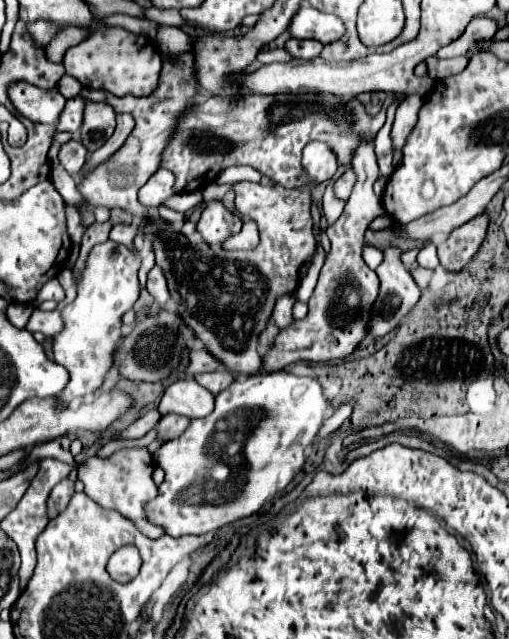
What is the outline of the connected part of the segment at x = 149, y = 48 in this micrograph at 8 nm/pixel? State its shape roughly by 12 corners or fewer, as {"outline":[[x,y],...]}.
{"outline":[[93,16],[65,54],[85,88],[149,96],[163,56]]}

